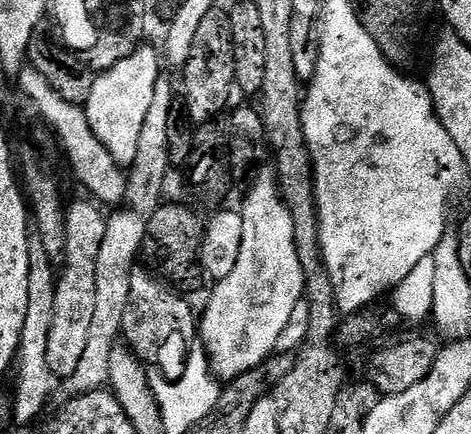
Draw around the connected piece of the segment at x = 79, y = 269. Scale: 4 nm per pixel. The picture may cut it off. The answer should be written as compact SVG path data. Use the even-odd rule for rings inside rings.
M96 201L69 202L65 212L65 257L60 267L55 292L55 320L51 320L51 336L47 336L47 365L59 380L70 378L83 360L87 336L91 333L91 316L95 312L95 263L99 261L99 247L103 244L106 215Z

